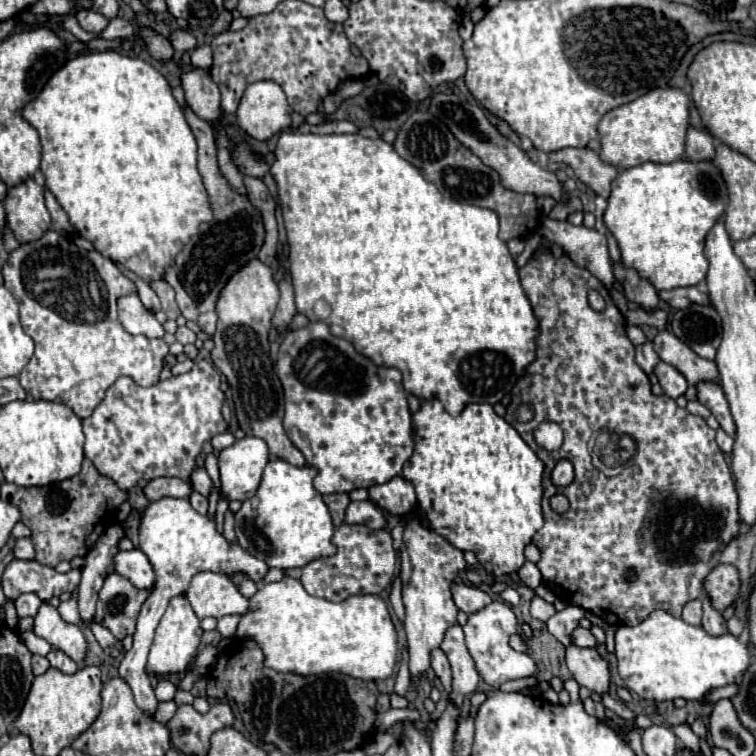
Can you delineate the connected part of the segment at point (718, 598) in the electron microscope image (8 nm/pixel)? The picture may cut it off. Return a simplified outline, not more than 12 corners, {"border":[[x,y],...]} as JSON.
{"border":[[718,565],[704,593],[720,613],[736,599],[738,571]]}

